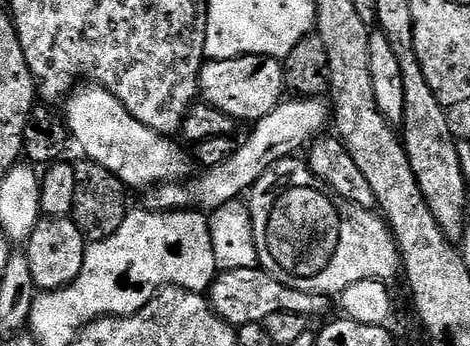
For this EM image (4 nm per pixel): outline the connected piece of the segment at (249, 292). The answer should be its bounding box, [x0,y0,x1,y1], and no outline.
[209,268,329,327]

